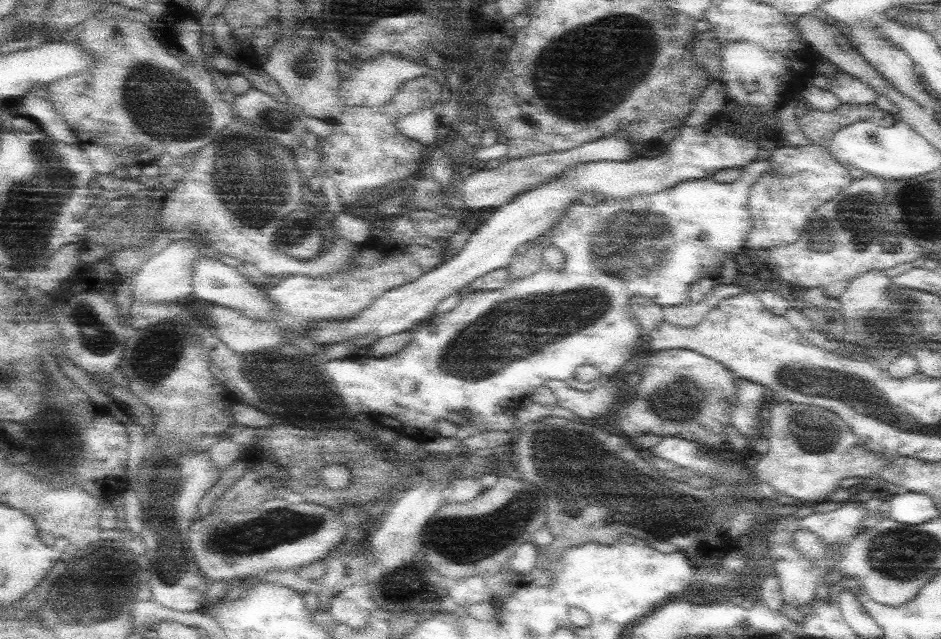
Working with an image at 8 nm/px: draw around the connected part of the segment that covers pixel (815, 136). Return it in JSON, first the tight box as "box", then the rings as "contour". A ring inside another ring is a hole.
{"box":[799,104,897,148],"contour":[[[841,104],[835,110],[823,112],[823,110],[809,110],[799,118],[799,130],[811,144],[821,144],[829,148],[831,138],[835,132],[861,122],[861,120],[873,120],[873,124],[881,128],[893,126],[897,116],[879,110],[875,104]]]}

